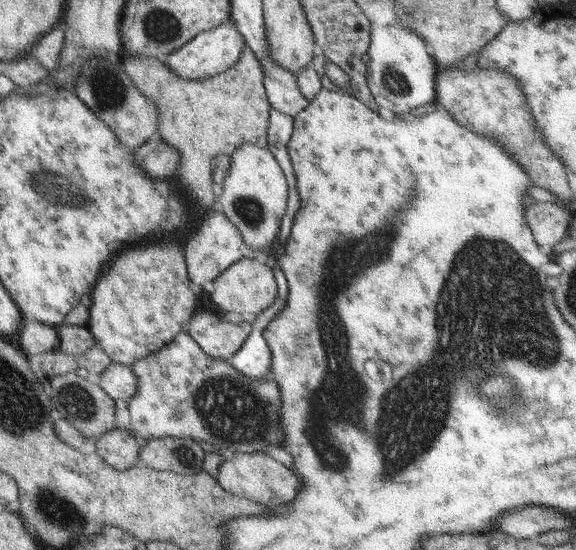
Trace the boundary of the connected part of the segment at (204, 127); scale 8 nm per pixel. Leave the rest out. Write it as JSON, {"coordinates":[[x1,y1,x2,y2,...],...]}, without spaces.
{"coordinates":[[245,44,244,54,236,65,206,80,187,79,178,75,165,59,128,55,126,48,122,62,139,89,159,104,159,136,183,152,178,182,194,204,204,204,208,212,204,214,205,219,214,210,221,209,221,191,215,184,215,158,220,153,234,154,244,143,268,146,272,106,263,87,263,75,255,54]]}

